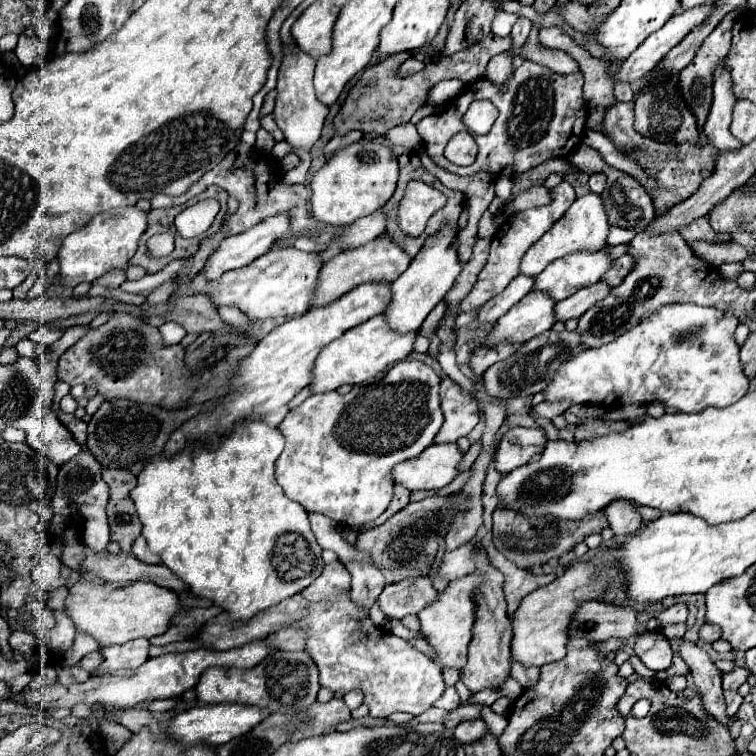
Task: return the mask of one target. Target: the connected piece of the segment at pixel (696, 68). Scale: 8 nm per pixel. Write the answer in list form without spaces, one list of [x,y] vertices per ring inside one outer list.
[[[741,8],[735,10],[735,14],[727,14],[727,18],[723,18],[723,22],[719,22],[719,26],[705,38],[703,46],[697,50],[695,58],[691,60],[691,64],[687,68],[681,70],[681,92],[683,92],[683,98],[687,102],[687,106],[693,110],[693,114],[697,116],[697,124],[703,126],[703,122],[707,120],[707,114],[709,114],[709,108],[711,108],[711,98],[713,98],[713,70],[717,66],[717,62],[721,58],[727,56],[727,50],[731,48],[731,26],[735,24],[735,18],[739,16]]]

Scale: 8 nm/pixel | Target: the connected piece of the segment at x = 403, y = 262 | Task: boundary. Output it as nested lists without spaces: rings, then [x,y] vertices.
[[[375,238],[355,250],[343,250],[335,258],[325,262],[323,270],[319,270],[319,290],[315,290],[315,302],[311,306],[327,306],[331,304],[331,300],[341,298],[343,294],[365,282],[393,282],[407,270],[409,262],[411,258],[397,244],[385,238]]]

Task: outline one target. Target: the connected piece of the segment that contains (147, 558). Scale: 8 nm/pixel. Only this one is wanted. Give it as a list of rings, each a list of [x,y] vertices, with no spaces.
[[[139,536],[139,538],[133,542],[132,553],[137,559],[147,564],[162,563],[159,555],[153,554],[149,551],[147,548],[147,542],[145,542],[145,538],[143,538],[143,536]]]

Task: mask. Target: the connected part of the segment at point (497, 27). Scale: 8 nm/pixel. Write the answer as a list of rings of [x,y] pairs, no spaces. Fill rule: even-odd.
[[[501,10],[501,14],[499,16],[495,16],[493,18],[493,22],[491,22],[491,26],[493,26],[493,34],[497,34],[497,36],[509,36],[509,32],[511,32],[511,28],[513,28],[513,24],[517,22],[517,14],[507,14],[507,12],[503,12]]]

